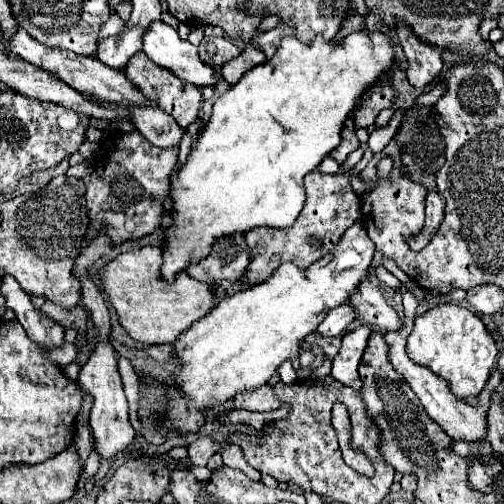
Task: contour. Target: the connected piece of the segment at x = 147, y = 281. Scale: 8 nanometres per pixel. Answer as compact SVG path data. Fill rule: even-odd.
M142 246L138 250L118 254L100 270L102 292L116 310L122 328L130 338L142 344L172 344L180 332L188 330L198 318L206 316L216 306L216 298L208 284L190 278L186 272L180 272L172 284L162 282L160 266L162 250Z

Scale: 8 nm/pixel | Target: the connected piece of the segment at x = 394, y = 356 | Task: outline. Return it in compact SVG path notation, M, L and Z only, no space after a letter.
M401 283L399 291L402 294L402 304L404 307L404 327L398 330L398 332L386 332L386 334L384 334L386 342L390 344L390 362L392 362L392 366L396 368L396 372L400 372L400 374L406 378L406 382L410 384L410 388L414 390L414 394L416 394L418 400L422 402L426 414L428 414L452 440L456 440L456 442L458 442L458 440L464 440L464 442L482 442L482 440L486 438L486 412L488 412L491 404L490 397L492 391L489 389L491 389L491 385L494 385L495 389L498 384L500 384L502 375L498 370L493 370L488 380L489 382L487 383L488 386L484 388L485 390L480 394L476 406L472 406L472 404L468 404L468 402L456 398L456 396L450 392L448 382L444 382L438 374L432 374L432 370L428 370L426 366L420 366L420 364L412 362L412 360L406 356L407 338L413 329L413 321L419 302L407 290L403 283Z

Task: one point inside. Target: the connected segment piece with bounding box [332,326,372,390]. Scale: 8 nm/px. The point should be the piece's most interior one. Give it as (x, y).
(345, 368)

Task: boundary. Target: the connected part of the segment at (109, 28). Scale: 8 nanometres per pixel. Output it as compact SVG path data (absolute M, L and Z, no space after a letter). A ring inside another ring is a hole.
M112 14L110 20L102 26L102 30L100 30L100 38L108 38L108 36L112 36L112 34L120 34L122 30L124 30L124 22L122 22L122 18L118 18L118 14Z

